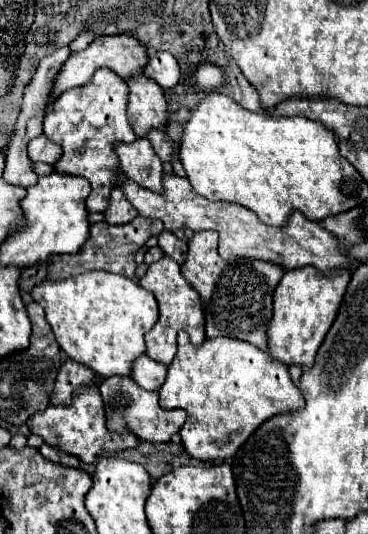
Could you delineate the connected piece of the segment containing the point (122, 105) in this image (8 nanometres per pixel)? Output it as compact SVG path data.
M101 68L85 86L65 90L51 104L51 110L43 120L43 134L63 148L63 156L53 166L55 172L89 180L91 194L85 200L89 212L103 212L107 208L113 174L119 170L119 160L113 150L115 142L133 142L137 138L125 114L127 96L129 88L125 80L113 70Z

